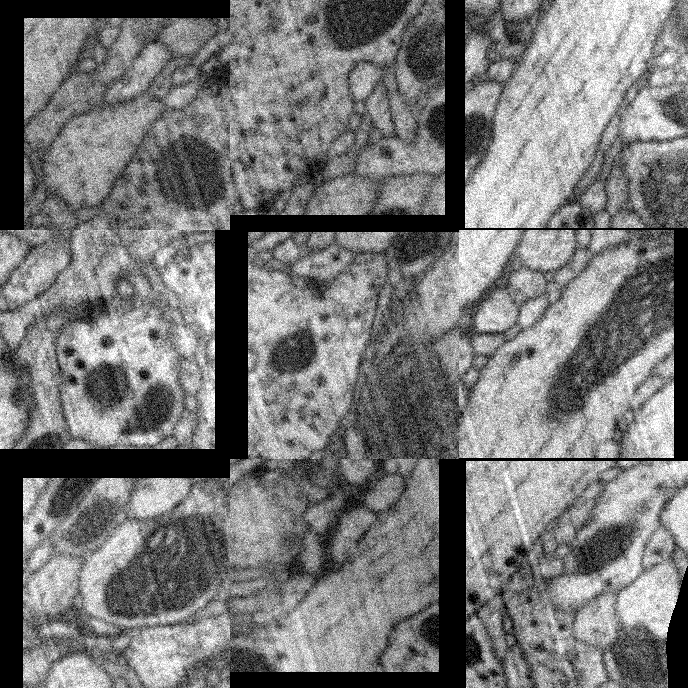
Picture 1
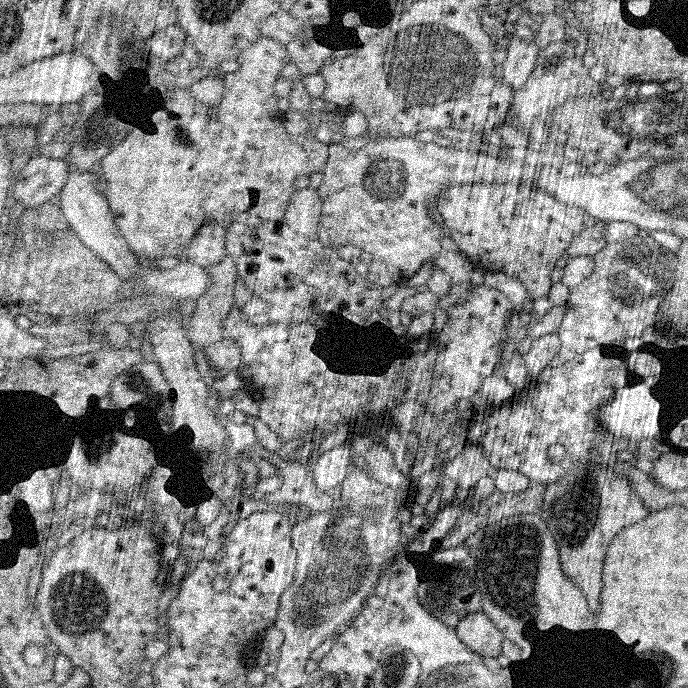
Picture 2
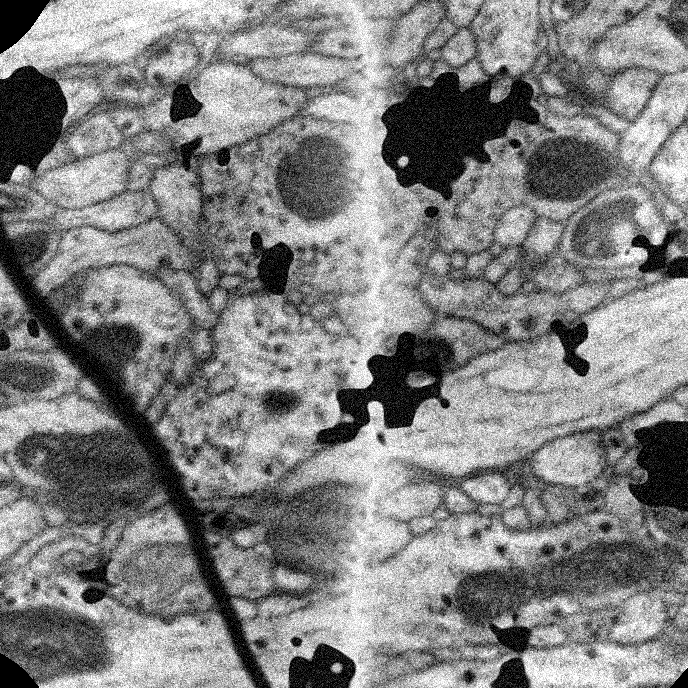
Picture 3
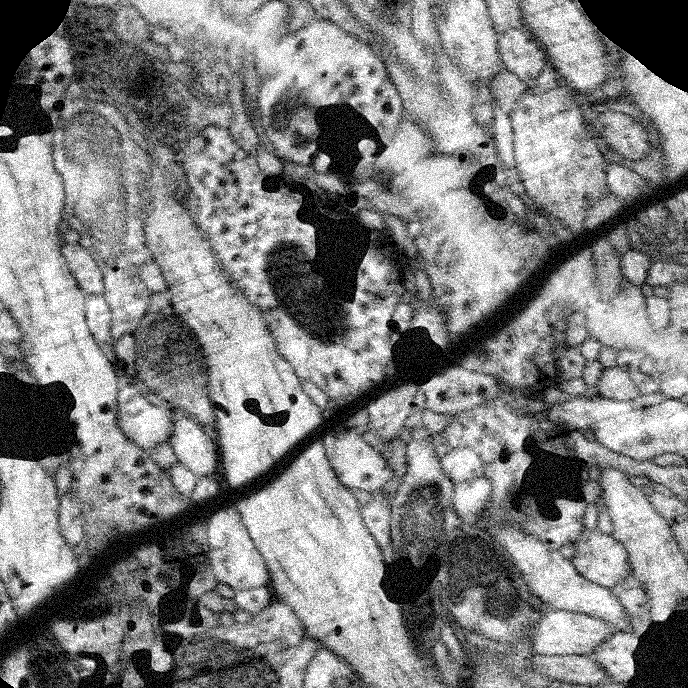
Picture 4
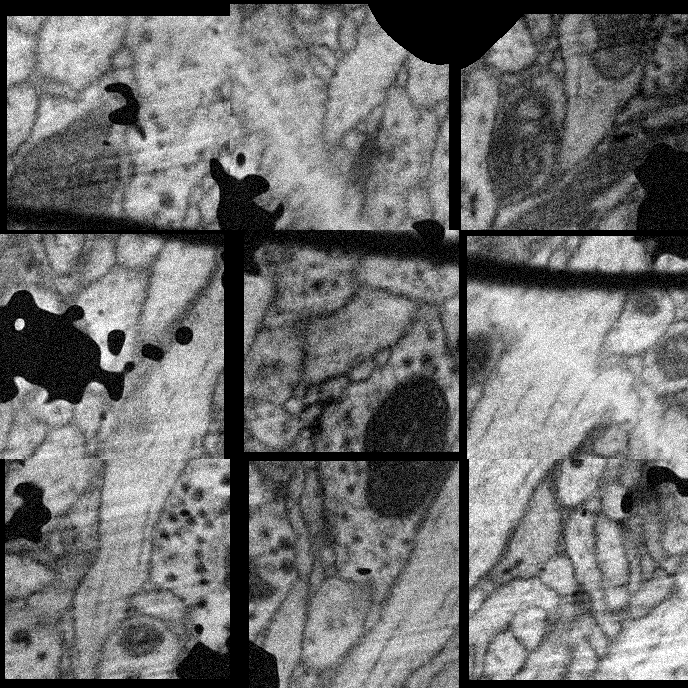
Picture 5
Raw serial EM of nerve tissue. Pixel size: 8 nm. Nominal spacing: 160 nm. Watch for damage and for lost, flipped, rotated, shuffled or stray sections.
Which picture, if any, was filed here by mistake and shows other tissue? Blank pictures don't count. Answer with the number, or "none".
2

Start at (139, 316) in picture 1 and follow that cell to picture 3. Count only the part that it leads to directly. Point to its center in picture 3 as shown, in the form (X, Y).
(108, 350)

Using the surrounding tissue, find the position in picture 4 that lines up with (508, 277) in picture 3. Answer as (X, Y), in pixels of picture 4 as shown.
(408, 476)

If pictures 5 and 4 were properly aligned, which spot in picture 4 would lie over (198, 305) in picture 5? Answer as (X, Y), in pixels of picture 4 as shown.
(522, 216)

